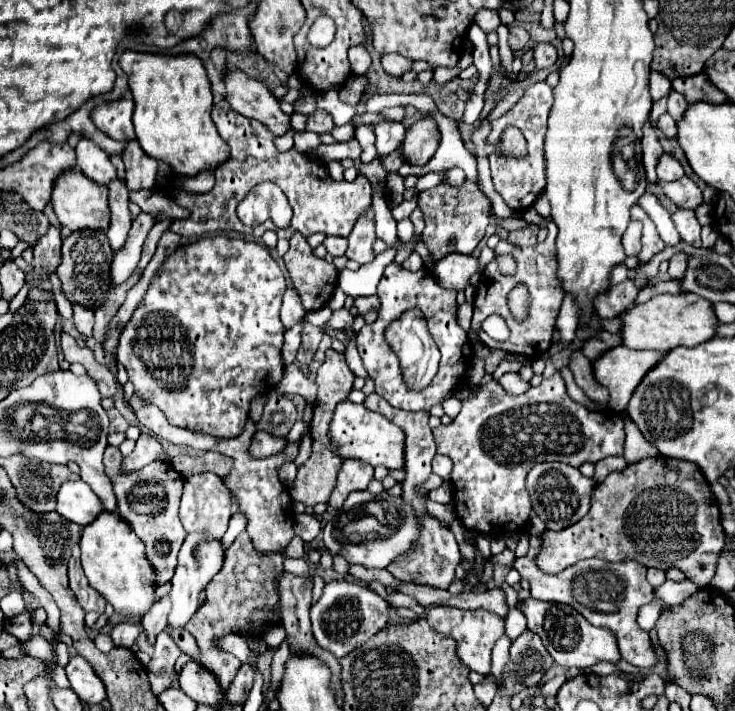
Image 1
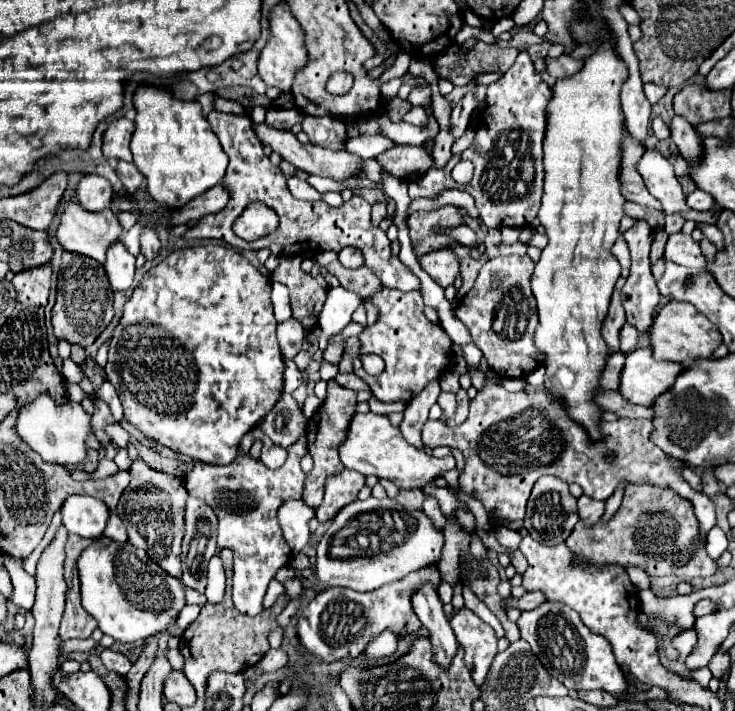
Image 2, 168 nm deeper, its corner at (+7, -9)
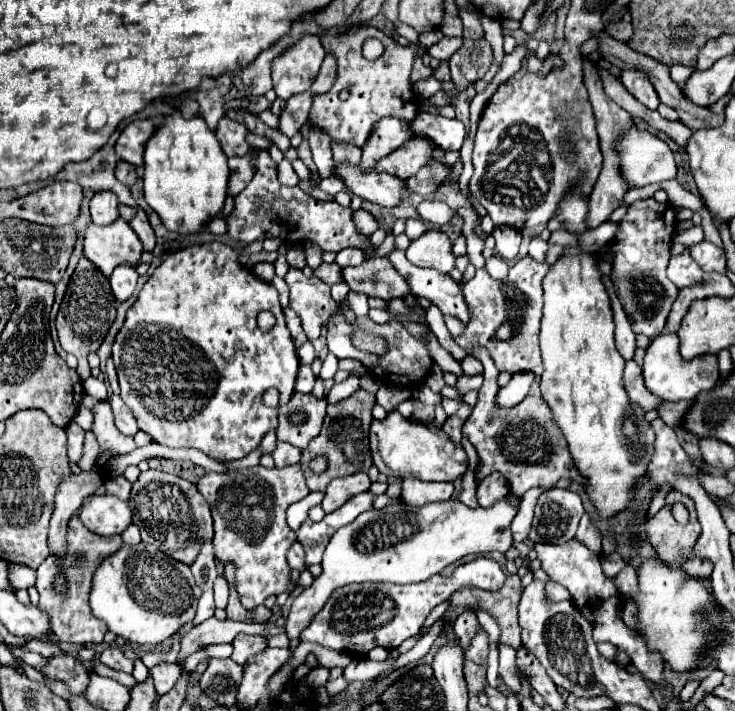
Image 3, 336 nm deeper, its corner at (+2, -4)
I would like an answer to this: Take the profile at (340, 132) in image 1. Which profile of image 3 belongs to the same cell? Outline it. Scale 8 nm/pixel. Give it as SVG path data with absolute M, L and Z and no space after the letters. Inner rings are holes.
M419 112L415 122L409 124L413 134L429 136L441 150L459 150L465 138L465 126L459 118L443 118L429 112Z

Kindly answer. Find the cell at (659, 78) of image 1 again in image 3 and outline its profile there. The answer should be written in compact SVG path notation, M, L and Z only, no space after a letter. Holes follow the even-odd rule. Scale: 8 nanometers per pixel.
M671 66L671 80L673 82L677 82L677 86L679 88L683 88L683 82L691 76L691 68L687 68L687 66Z

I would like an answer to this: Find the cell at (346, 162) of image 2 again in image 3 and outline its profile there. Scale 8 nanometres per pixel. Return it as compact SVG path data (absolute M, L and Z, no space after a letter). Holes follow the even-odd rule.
M339 166L333 170L333 174L345 182L351 194L379 206L393 208L405 194L403 182L399 178L387 172L377 172L375 168L361 170L359 166Z

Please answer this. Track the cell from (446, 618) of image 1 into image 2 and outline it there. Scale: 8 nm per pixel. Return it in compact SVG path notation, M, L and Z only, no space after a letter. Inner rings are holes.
M460 609L450 617L450 627L464 649L464 663L476 685L482 685L486 673L492 665L496 649L496 635L490 625L486 625L470 609Z

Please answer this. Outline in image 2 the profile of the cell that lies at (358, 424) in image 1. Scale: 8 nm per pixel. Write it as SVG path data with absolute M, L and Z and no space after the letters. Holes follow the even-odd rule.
M356 413L346 441L340 447L340 459L346 469L354 469L362 475L376 475L390 479L400 489L422 489L428 483L434 483L434 479L442 477L446 471L456 467L456 459L452 455L444 459L436 459L432 455L426 455L422 449L410 445L398 427L392 427L390 419L384 415L374 413Z

